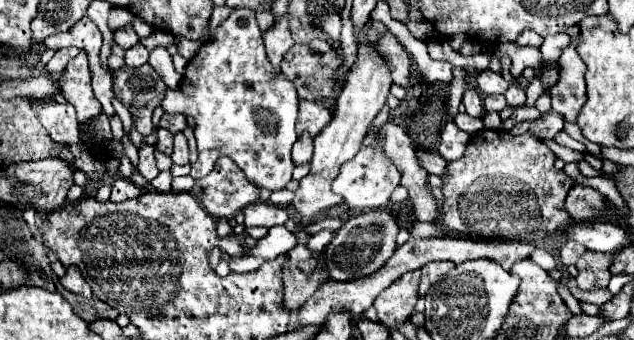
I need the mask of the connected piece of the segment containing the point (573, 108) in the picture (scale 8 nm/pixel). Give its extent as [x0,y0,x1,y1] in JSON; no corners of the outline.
[548,39,586,123]

